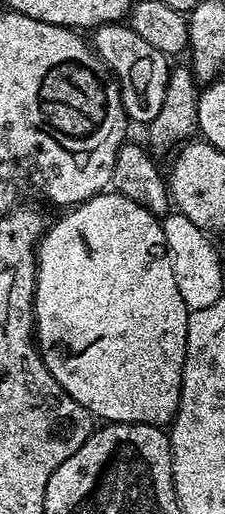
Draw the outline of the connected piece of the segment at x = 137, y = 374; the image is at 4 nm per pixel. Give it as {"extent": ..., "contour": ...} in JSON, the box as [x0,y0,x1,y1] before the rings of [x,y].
{"extent":[33,189,190,425],"contour":[[[109,189],[87,201],[78,203],[66,210],[62,219],[48,224],[47,230],[37,244],[37,280],[33,294],[33,322],[35,324],[35,346],[41,360],[47,365],[51,377],[79,405],[89,410],[90,415],[105,423],[151,423],[169,425],[177,415],[181,396],[181,374],[185,364],[185,346],[187,345],[187,325],[190,310],[179,295],[172,272],[171,257],[167,241],[164,240],[162,220],[153,215],[143,205],[128,200],[127,197]]]}

